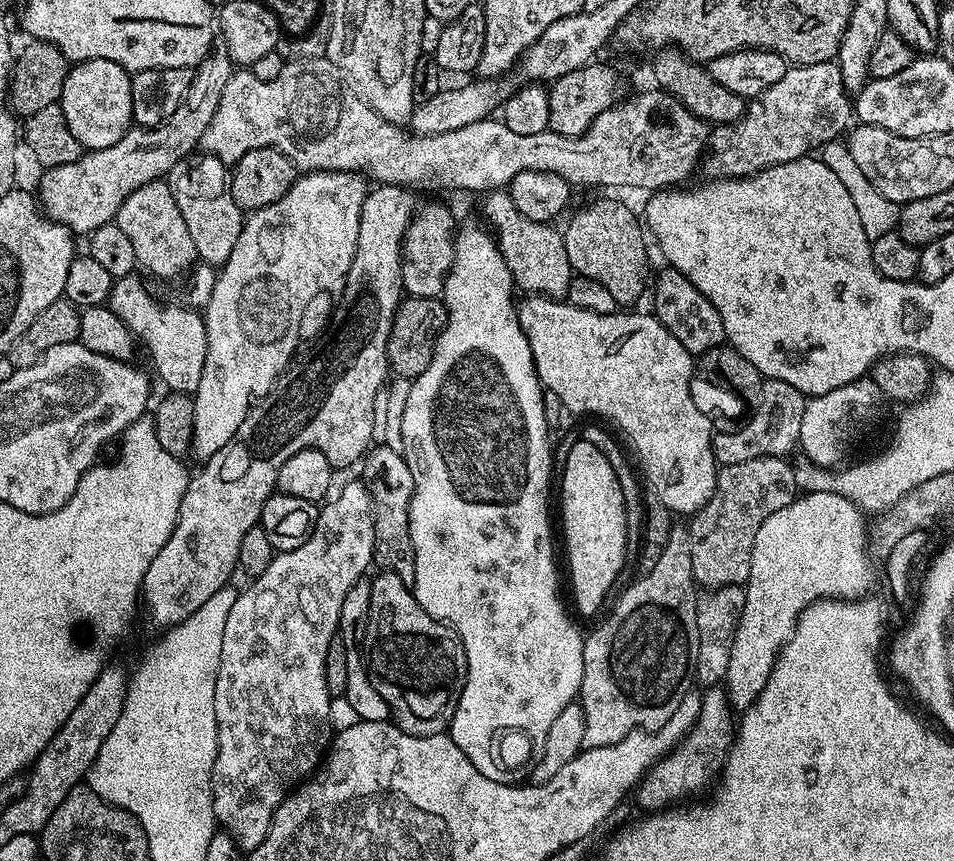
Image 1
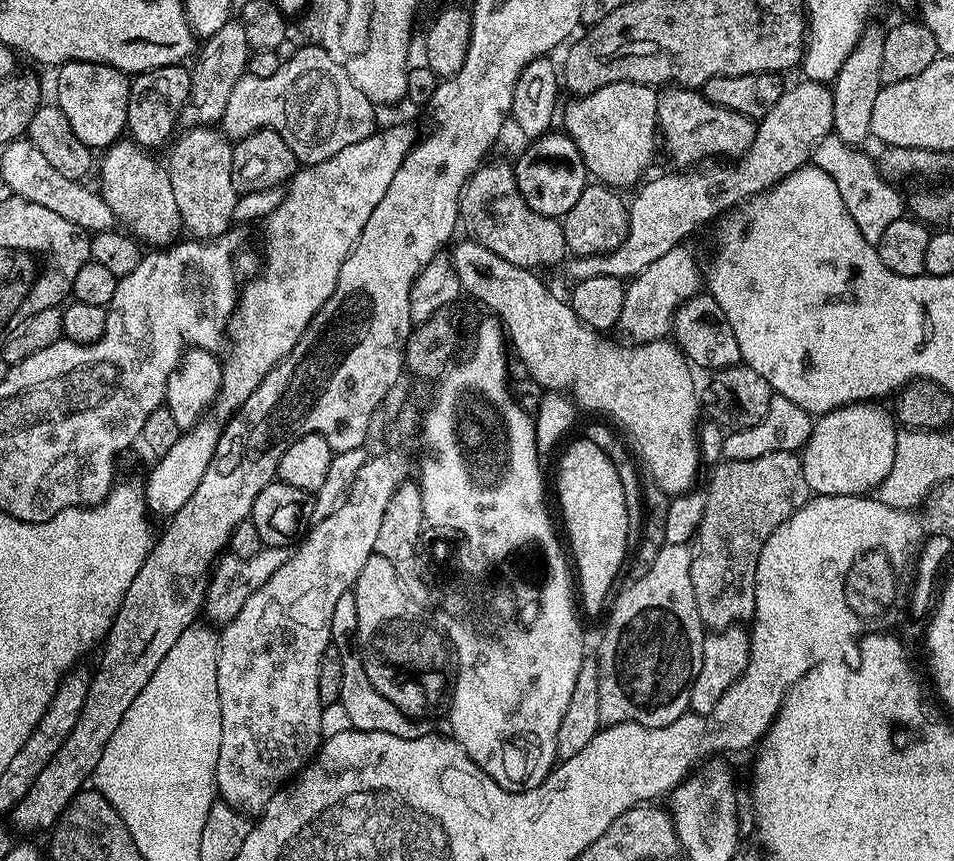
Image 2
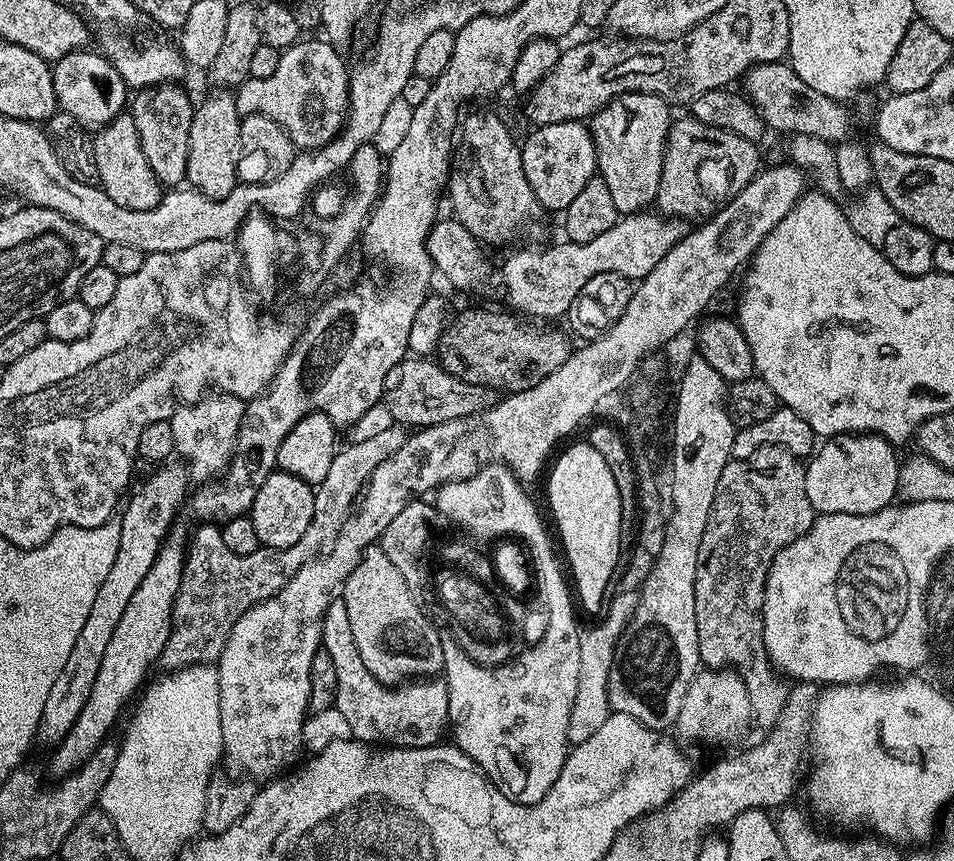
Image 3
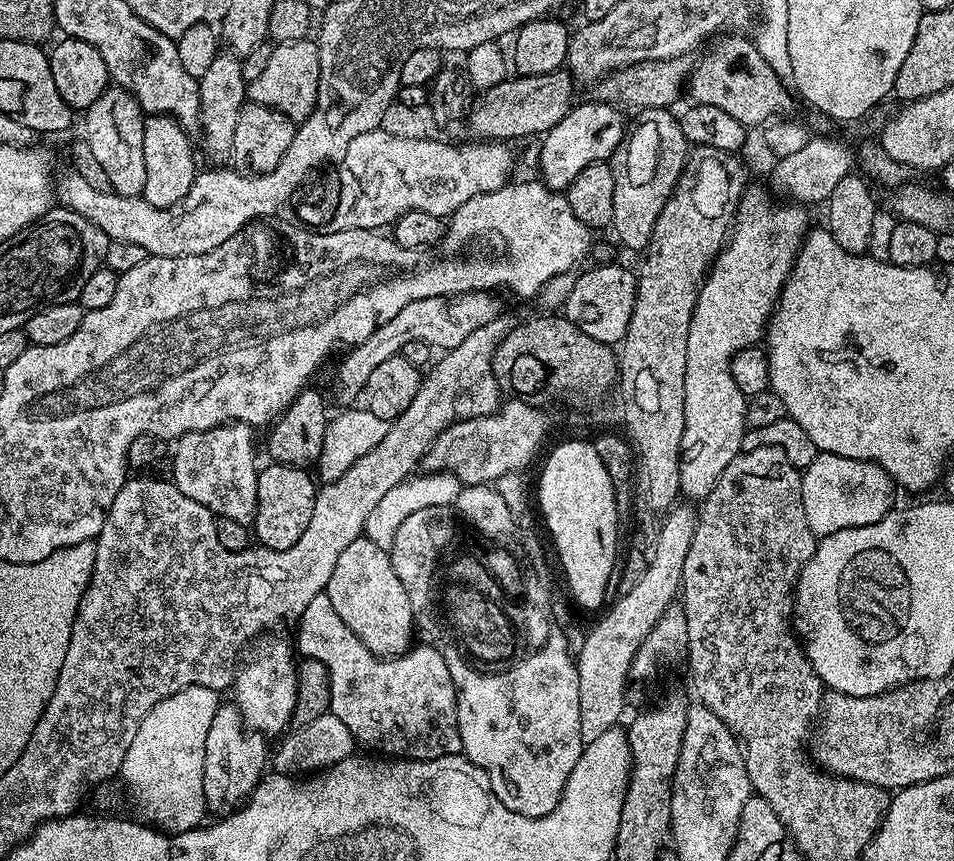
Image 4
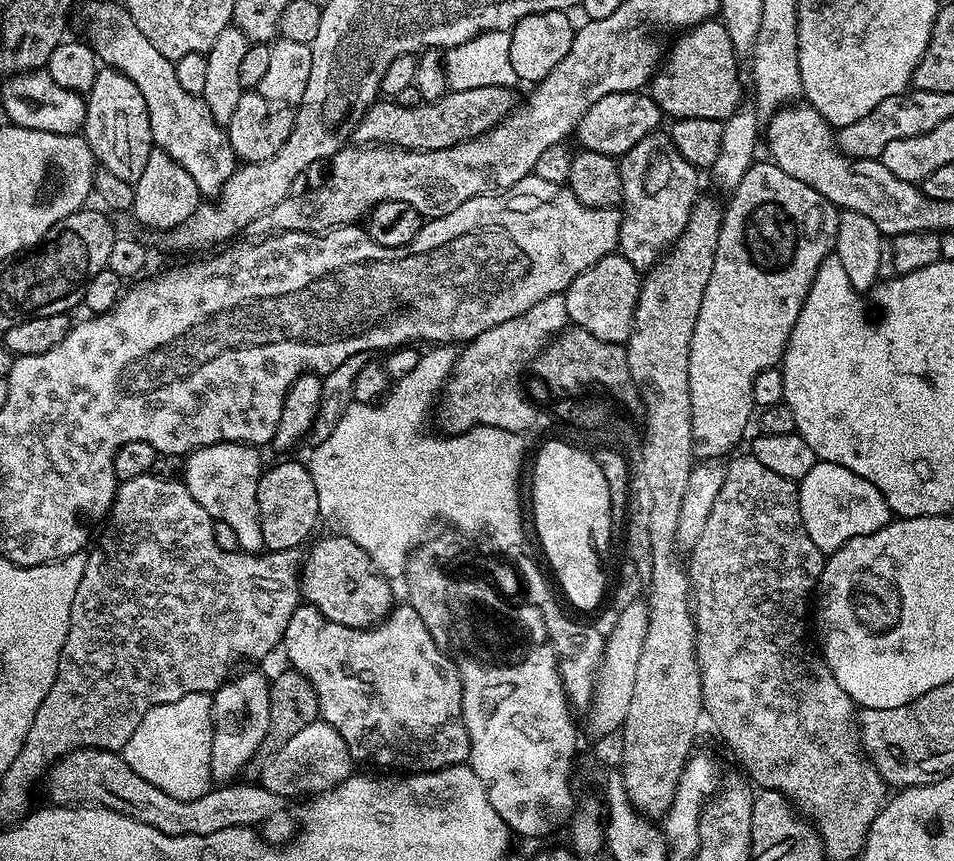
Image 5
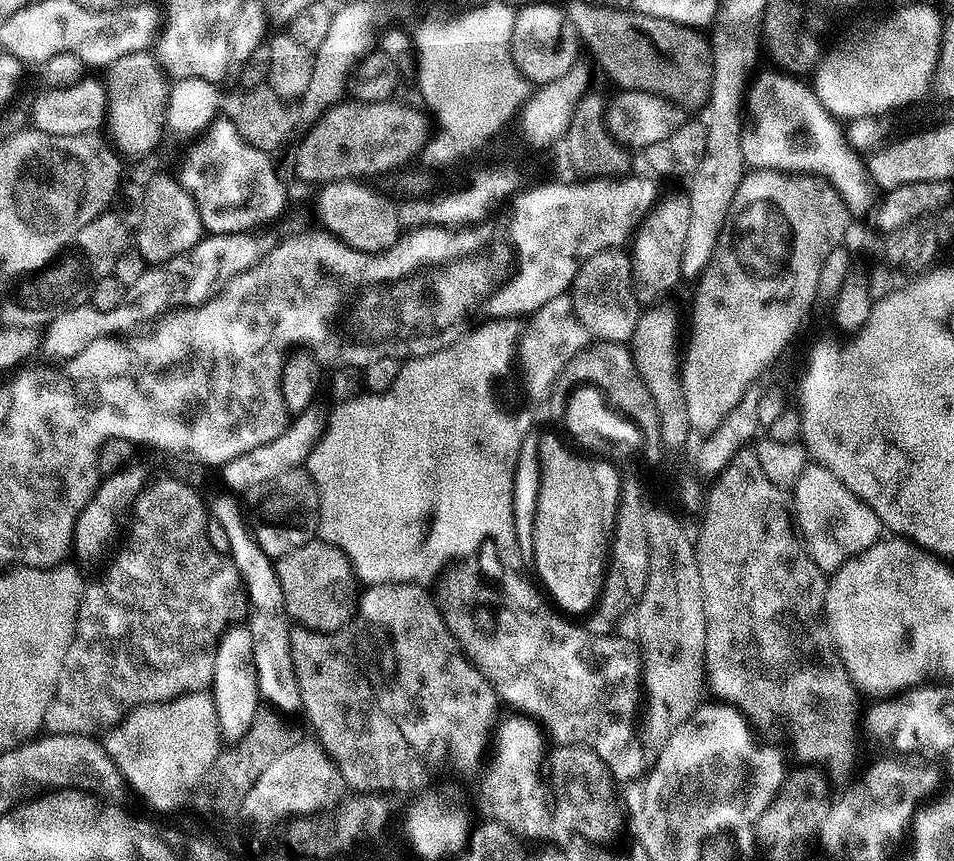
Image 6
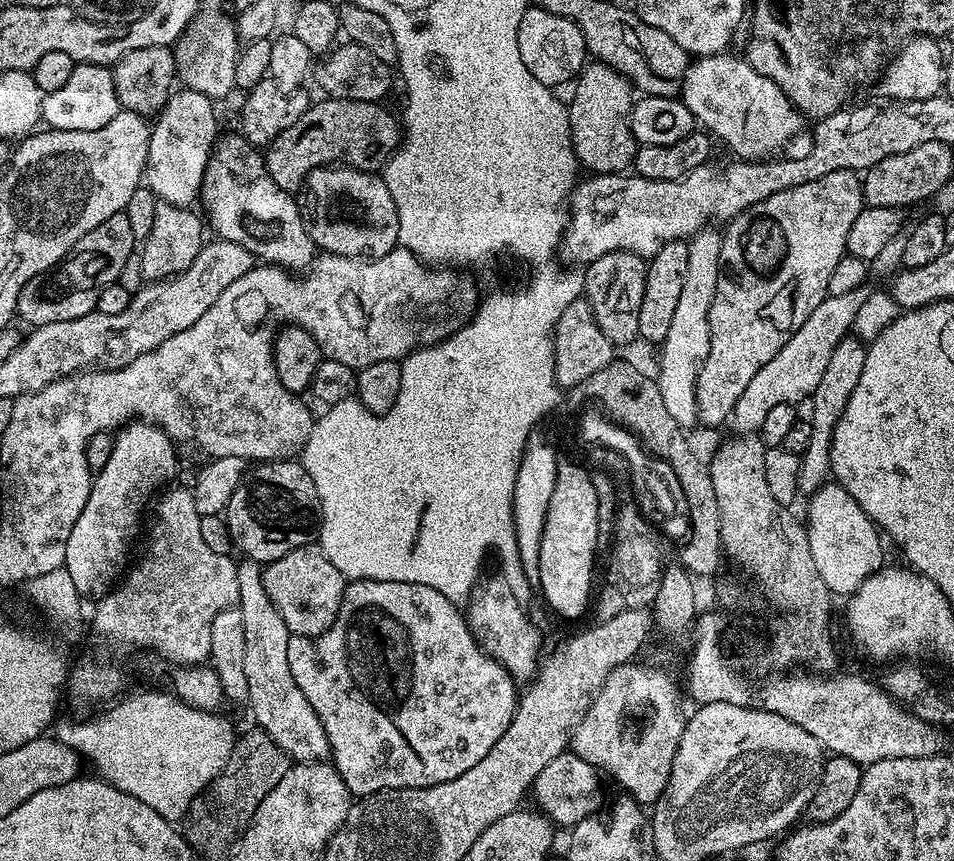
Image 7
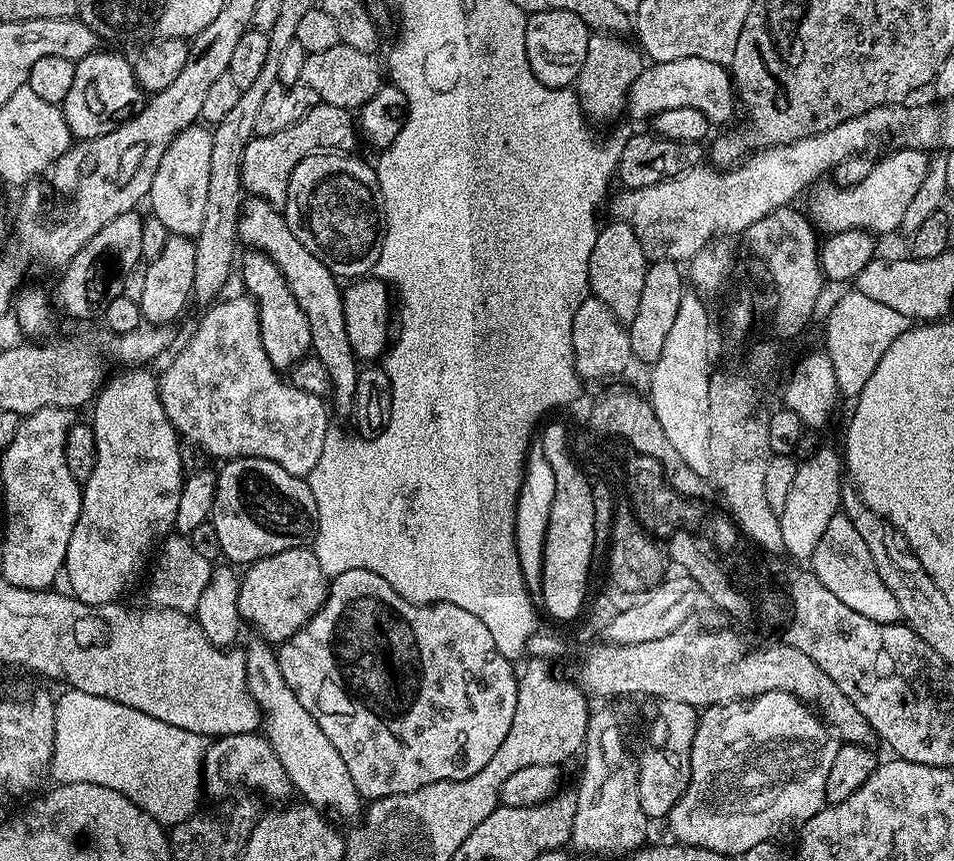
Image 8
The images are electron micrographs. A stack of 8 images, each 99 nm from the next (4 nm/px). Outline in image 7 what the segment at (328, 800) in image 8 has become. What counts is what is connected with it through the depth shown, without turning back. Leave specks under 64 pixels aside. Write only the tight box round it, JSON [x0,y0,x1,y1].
[237,559,330,763]

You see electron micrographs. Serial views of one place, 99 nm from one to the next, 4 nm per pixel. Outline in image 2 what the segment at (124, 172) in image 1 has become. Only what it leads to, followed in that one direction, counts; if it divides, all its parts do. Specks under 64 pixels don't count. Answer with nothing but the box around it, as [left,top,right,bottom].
[180,18,253,129]

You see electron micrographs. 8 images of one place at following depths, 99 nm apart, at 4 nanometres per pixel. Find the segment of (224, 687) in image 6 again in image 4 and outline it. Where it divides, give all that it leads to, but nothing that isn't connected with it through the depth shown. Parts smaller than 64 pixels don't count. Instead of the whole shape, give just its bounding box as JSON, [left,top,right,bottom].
[202,703,270,818]

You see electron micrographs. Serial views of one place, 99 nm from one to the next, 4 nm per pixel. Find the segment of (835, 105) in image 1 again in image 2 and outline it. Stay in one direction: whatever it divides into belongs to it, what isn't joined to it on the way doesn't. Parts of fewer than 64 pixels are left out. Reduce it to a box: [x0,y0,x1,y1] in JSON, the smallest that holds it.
[566,78,834,282]

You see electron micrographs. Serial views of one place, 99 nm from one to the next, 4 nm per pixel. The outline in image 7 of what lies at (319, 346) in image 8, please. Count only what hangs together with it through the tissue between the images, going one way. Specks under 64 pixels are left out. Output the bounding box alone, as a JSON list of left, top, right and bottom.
[199,134,318,274]

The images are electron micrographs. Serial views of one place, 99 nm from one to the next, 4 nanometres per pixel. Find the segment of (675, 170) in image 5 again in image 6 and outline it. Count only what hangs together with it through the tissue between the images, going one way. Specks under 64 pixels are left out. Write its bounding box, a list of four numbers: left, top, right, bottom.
[630,195,690,306]

